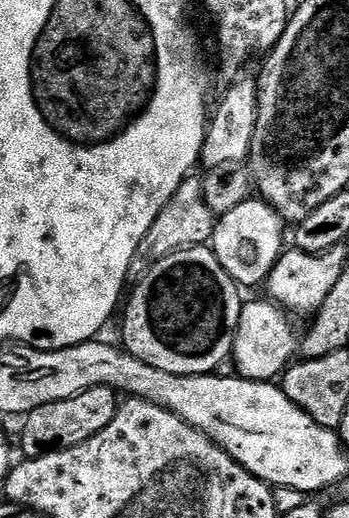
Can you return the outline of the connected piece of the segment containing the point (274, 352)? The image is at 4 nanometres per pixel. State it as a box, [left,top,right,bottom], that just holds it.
[231,297,299,383]

